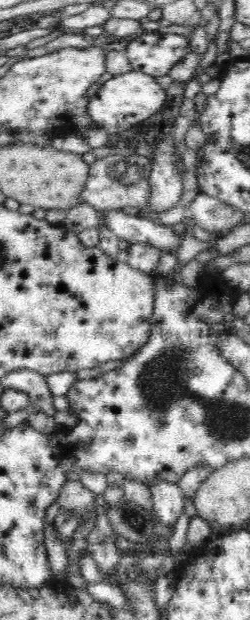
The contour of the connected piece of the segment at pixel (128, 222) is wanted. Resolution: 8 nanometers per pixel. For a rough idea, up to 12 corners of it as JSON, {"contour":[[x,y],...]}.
{"contour":[[121,209],[100,210],[115,235],[157,246],[159,251],[181,245],[169,225]]}

